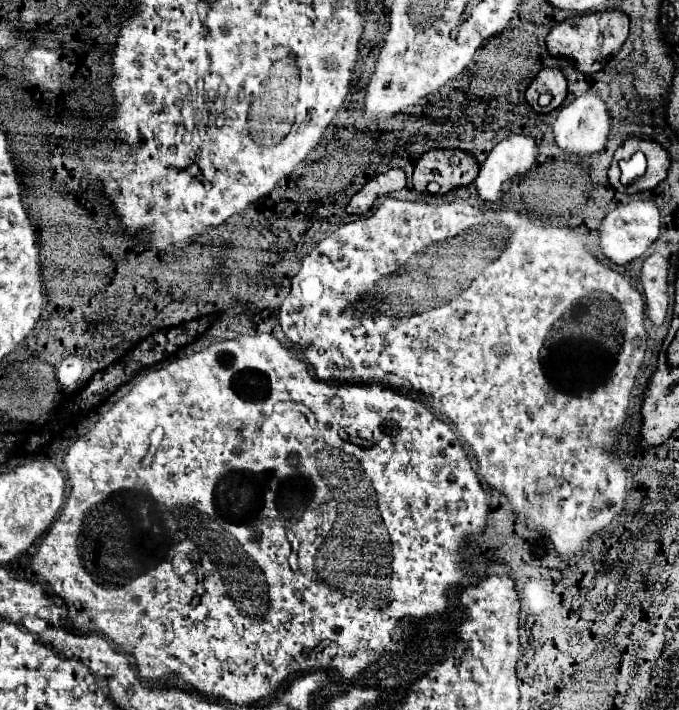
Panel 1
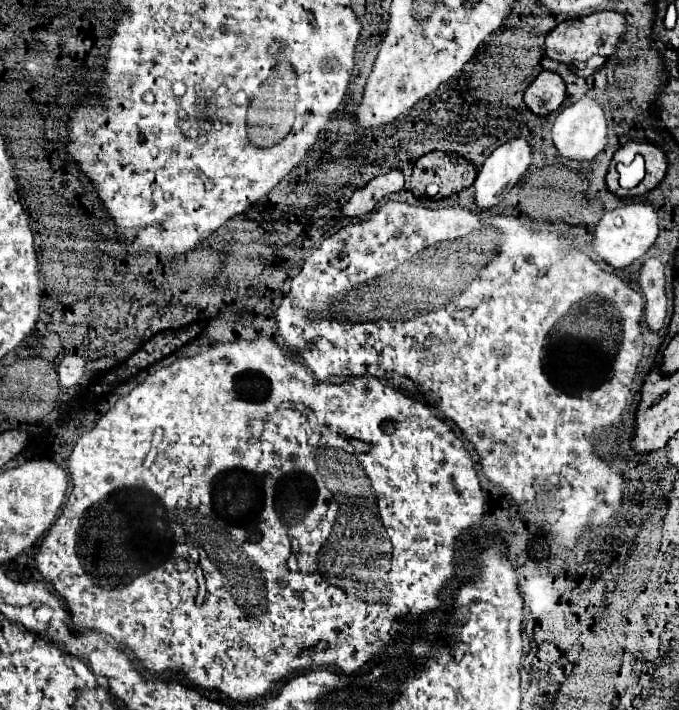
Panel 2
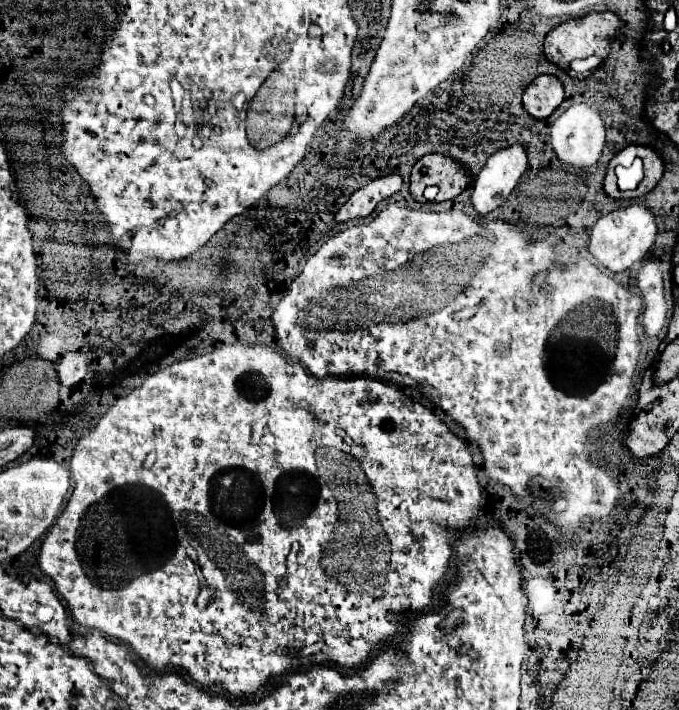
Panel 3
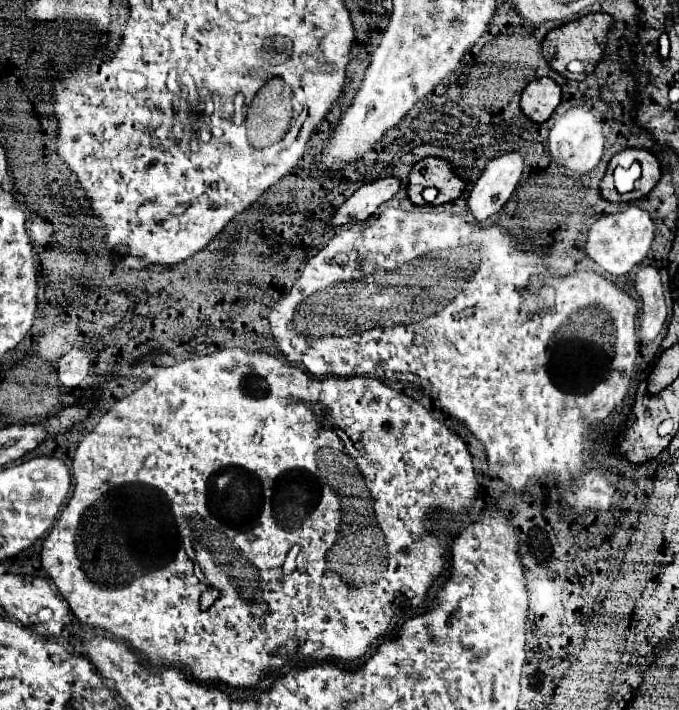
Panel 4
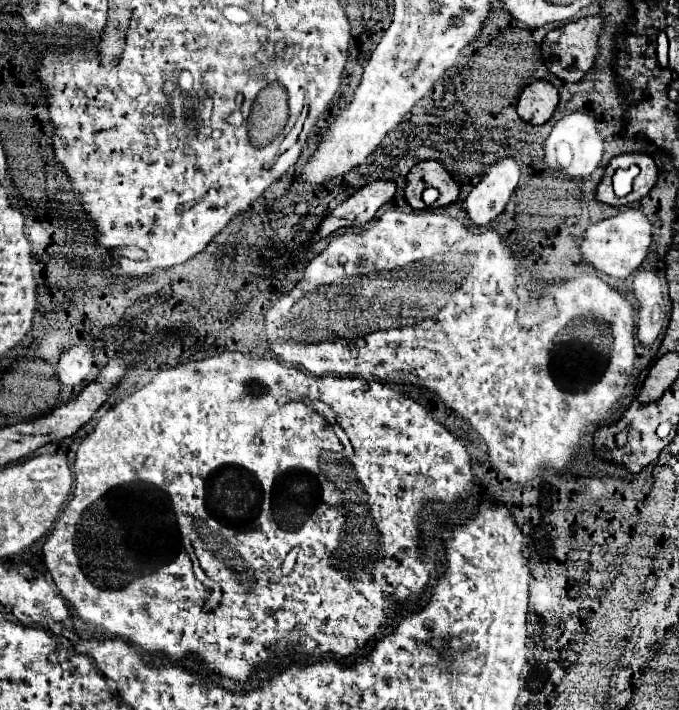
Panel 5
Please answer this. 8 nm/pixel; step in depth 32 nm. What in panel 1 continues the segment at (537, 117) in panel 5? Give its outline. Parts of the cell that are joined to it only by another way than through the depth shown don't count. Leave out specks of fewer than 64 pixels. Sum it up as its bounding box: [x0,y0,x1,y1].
[526,68,568,112]

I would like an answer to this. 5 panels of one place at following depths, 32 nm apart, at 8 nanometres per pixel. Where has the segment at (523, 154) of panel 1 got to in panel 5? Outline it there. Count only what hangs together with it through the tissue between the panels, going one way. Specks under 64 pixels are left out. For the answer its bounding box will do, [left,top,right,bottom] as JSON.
[464,156,520,226]

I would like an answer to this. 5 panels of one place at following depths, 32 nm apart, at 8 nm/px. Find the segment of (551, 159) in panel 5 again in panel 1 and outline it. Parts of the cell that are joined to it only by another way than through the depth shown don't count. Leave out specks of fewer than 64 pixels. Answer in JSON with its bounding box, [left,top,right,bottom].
[554,90,610,156]

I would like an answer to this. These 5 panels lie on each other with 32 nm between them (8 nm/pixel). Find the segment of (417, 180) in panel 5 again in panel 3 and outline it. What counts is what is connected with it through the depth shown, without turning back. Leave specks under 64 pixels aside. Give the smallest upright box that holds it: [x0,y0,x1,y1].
[410,154,472,202]

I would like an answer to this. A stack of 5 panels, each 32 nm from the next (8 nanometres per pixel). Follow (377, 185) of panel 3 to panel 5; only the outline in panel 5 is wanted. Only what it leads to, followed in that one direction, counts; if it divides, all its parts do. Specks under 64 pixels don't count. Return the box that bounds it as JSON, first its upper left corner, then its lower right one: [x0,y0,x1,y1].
[320,180,396,236]

